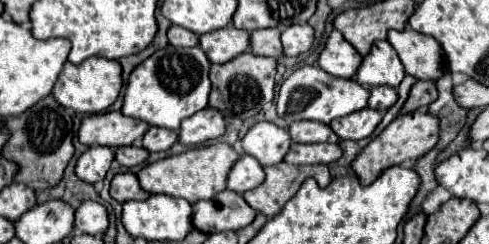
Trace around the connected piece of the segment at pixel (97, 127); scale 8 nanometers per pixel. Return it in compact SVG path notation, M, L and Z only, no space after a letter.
M106 111L88 115L80 123L78 139L84 145L104 145L110 149L130 145L146 133L144 121L122 115L120 111Z

